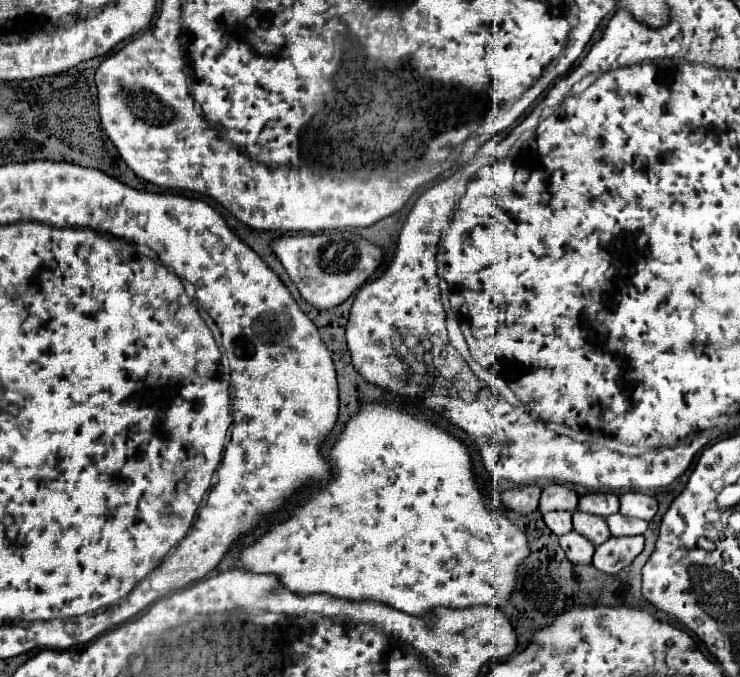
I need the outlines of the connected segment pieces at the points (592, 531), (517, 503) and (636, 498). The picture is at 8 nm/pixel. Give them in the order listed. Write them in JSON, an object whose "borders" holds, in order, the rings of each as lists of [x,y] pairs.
{"borders":[[[[574,512],[574,530],[588,538],[594,546],[604,544],[610,538],[610,530],[604,518],[584,514],[584,512]]],[[[522,486],[514,490],[502,492],[502,504],[518,514],[530,514],[538,508],[540,488],[538,486]]],[[[626,492],[620,494],[620,514],[628,518],[640,518],[640,520],[652,520],[658,510],[658,502],[652,496],[640,494],[640,492]]]]}

